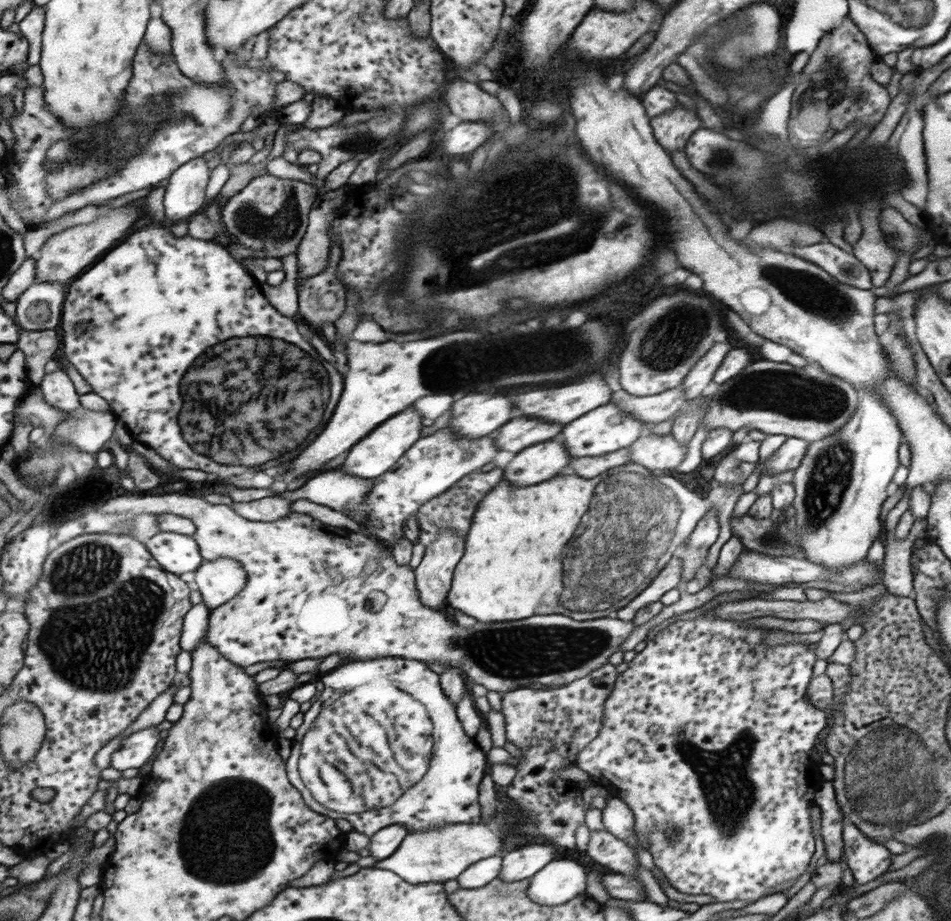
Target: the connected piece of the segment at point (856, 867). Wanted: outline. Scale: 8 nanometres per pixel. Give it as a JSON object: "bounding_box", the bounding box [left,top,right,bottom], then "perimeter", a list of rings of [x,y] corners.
{"bounding_box":[841,821,891,885],"perimeter":[[[848,821],[841,827],[842,850],[854,885],[865,884],[887,871],[891,864],[885,847],[866,836]]]}

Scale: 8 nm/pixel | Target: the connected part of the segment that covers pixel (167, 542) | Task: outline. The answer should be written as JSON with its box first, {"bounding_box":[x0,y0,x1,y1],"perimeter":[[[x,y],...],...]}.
{"bounding_box":[145,531,205,577],"perimeter":[[[161,531],[145,543],[165,570],[180,577],[187,572],[196,572],[204,564],[205,557],[196,536]]]}

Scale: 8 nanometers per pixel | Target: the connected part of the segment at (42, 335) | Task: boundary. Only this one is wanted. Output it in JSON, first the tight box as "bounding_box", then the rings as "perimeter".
{"bounding_box":[16,328,61,386],"perimeter":[[[22,328],[21,338],[16,346],[26,354],[30,379],[35,386],[41,386],[47,363],[53,360],[55,352],[61,346],[57,330],[35,331]]]}

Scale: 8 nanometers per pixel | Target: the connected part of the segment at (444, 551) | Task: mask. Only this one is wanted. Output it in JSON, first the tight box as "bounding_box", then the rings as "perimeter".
{"bounding_box":[415,529,465,611],"perimeter":[[[445,529],[442,533],[426,546],[424,559],[415,569],[420,599],[438,611],[445,606],[453,569],[465,549],[464,538],[457,538],[455,531]]]}

